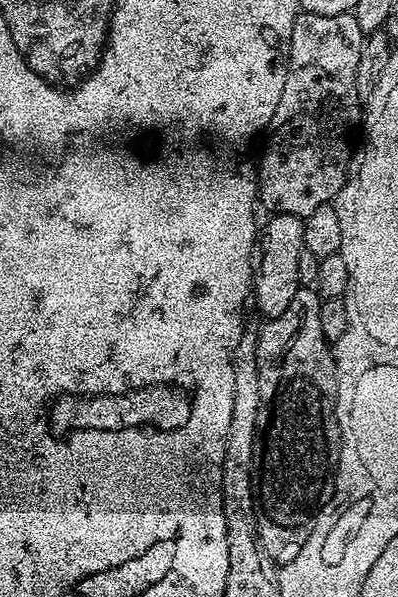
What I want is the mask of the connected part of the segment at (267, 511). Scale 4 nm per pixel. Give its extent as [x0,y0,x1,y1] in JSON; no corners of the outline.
[253,287,341,566]

